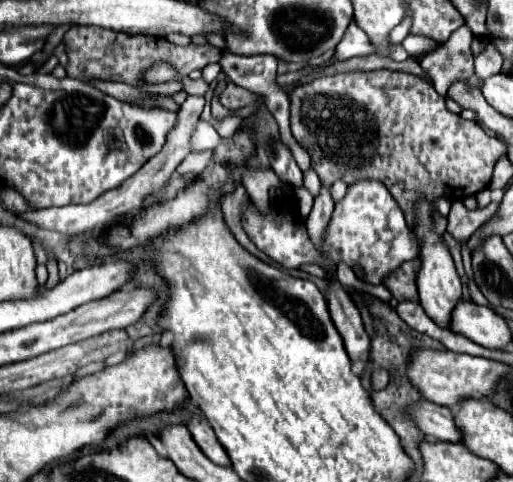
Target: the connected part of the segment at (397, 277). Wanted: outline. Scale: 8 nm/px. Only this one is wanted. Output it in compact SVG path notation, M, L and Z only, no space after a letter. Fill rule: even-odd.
M409 260L409 264L403 264L385 280L383 284L391 290L391 294L401 302L401 300L419 300L417 298L417 286L415 286L415 274L417 274L417 260Z

